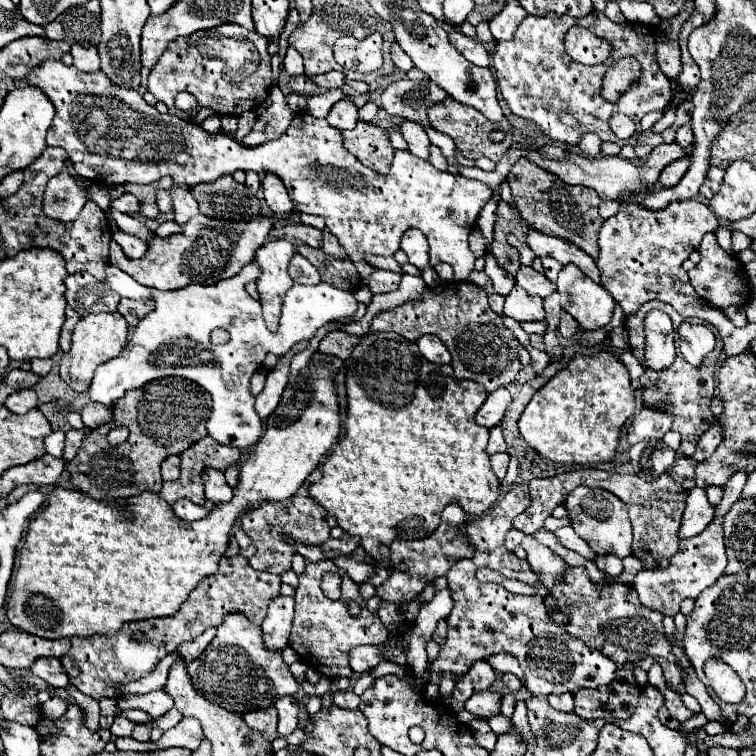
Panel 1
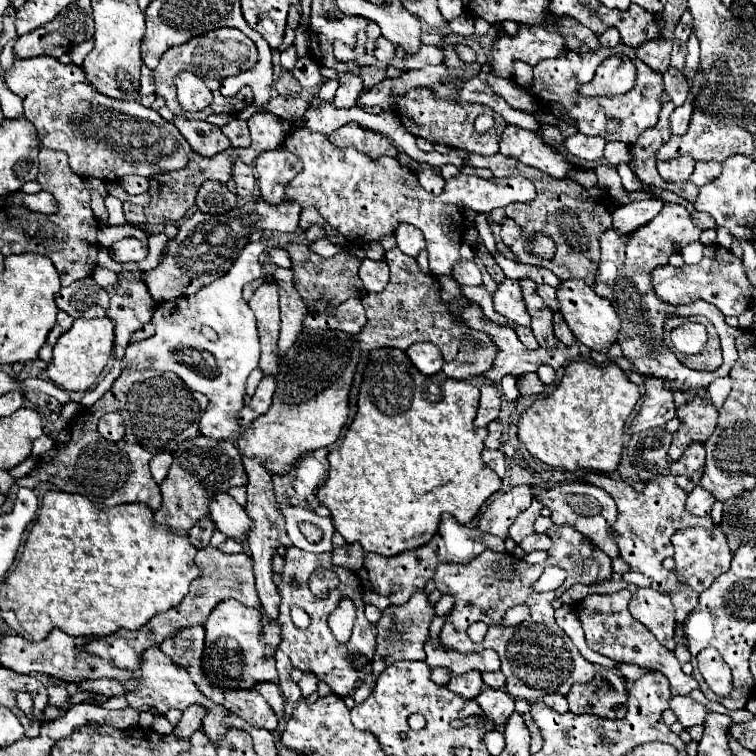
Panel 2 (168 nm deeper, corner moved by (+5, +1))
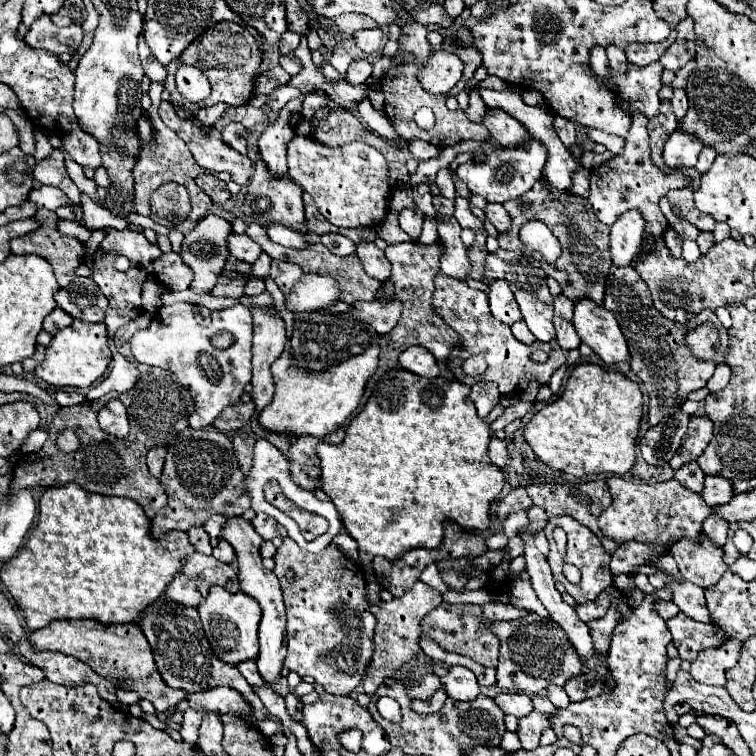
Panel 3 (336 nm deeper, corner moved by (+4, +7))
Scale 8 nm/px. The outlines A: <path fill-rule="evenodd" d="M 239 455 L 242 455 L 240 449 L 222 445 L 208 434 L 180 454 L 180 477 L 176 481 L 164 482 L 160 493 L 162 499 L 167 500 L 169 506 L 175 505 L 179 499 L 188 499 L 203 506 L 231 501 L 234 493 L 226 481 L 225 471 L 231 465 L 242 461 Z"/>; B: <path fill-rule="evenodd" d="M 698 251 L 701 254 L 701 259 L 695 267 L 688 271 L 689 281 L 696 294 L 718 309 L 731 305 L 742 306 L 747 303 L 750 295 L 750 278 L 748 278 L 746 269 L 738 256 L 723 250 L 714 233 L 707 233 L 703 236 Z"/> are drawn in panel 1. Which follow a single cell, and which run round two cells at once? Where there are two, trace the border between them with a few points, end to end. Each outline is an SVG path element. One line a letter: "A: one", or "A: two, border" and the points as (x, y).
A: two, border (224, 474), (215, 469), (207, 469), (201, 475), (203, 494), (207, 503)
B: one

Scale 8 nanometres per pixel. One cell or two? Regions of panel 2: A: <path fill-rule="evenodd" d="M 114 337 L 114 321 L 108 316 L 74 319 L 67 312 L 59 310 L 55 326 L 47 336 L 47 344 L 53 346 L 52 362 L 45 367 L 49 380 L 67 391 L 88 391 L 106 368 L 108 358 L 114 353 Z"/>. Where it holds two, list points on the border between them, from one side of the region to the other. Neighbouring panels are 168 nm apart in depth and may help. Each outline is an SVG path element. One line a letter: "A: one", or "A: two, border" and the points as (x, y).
A: two, border (75, 319), (71, 326), (56, 340), (53, 347)

